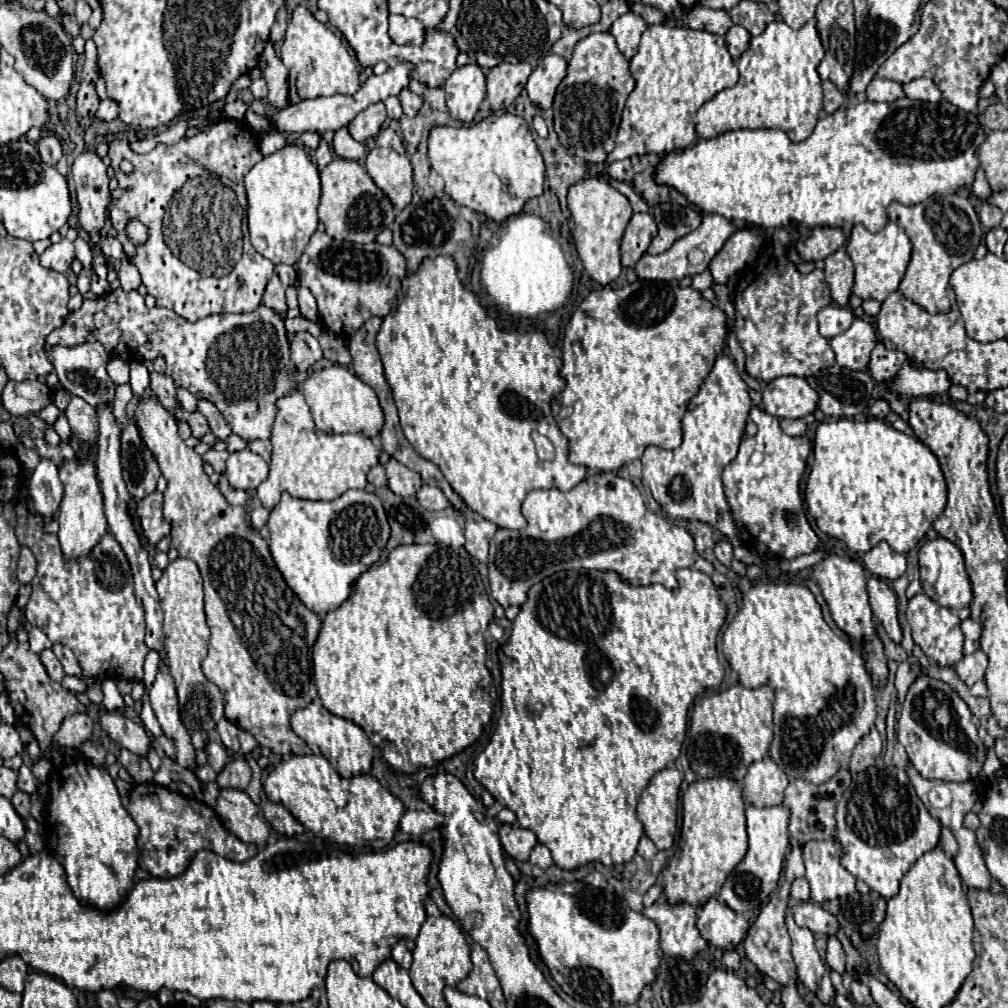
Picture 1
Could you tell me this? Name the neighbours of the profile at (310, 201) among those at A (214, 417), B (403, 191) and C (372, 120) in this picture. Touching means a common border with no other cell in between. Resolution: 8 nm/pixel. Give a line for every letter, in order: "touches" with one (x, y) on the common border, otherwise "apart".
A: apart
B: apart
C: apart

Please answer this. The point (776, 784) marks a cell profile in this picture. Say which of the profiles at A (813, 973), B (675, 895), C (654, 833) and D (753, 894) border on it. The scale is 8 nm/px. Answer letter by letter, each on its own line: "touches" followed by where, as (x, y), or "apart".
A: apart
B: touches (742, 794)
C: apart
D: touches (762, 807)

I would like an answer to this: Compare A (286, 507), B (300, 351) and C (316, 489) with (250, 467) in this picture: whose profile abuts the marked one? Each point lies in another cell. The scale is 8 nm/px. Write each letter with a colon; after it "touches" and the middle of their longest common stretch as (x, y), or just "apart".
A: apart
B: apart
C: touches (265, 479)

